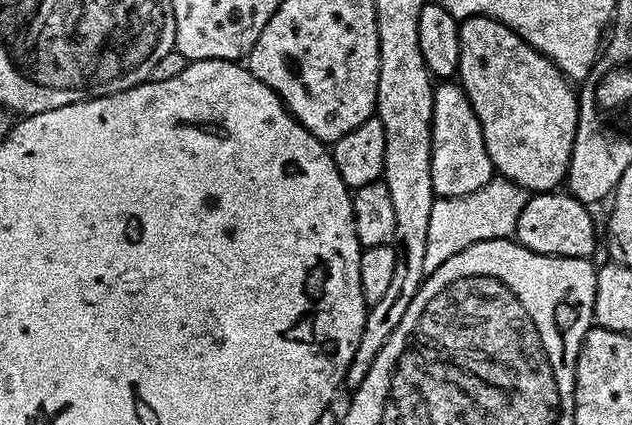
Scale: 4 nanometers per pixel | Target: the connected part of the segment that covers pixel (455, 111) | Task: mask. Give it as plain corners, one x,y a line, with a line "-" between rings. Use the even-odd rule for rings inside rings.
445,80
433,91
433,151
431,152
431,180
434,195
458,198
479,192
495,177
487,144
483,142
483,128
465,90
453,80

